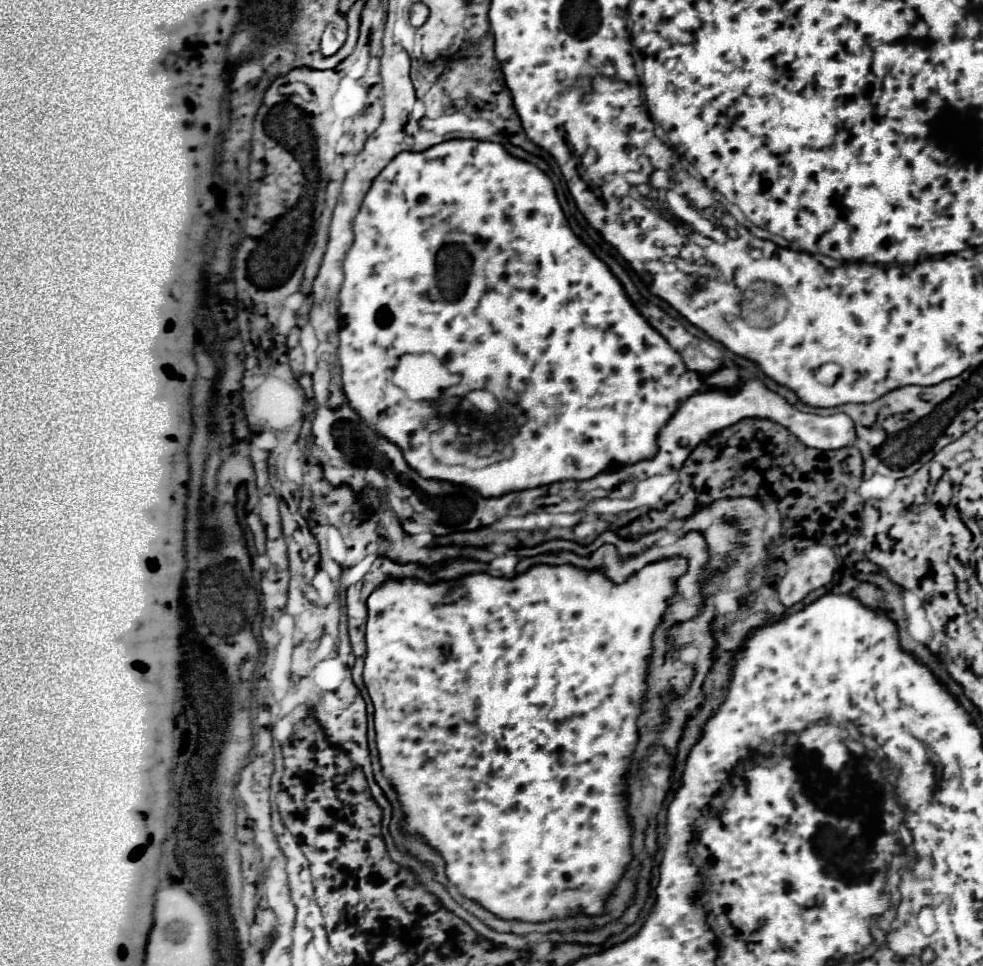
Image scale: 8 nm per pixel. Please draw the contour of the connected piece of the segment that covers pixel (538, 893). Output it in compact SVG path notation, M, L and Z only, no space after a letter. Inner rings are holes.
M671 557L655 561L637 571L627 583L611 583L601 571L587 571L573 565L533 565L525 573L511 579L493 577L489 573L471 573L453 581L425 583L417 579L387 579L367 597L367 655L363 667L363 683L373 701L373 725L377 735L377 751L383 775L395 789L403 809L401 829L419 837L445 863L447 879L457 891L479 903L491 915L505 921L541 923L565 919L583 911L589 917L605 913L607 899L629 863L633 861L633 825L627 813L629 795L625 777L631 767L633 751L639 743L637 719L647 693L647 671L651 665L651 637L663 621L663 615L677 595L677 579L687 573L687 559ZM573 827L583 833L583 849L573 861Z

